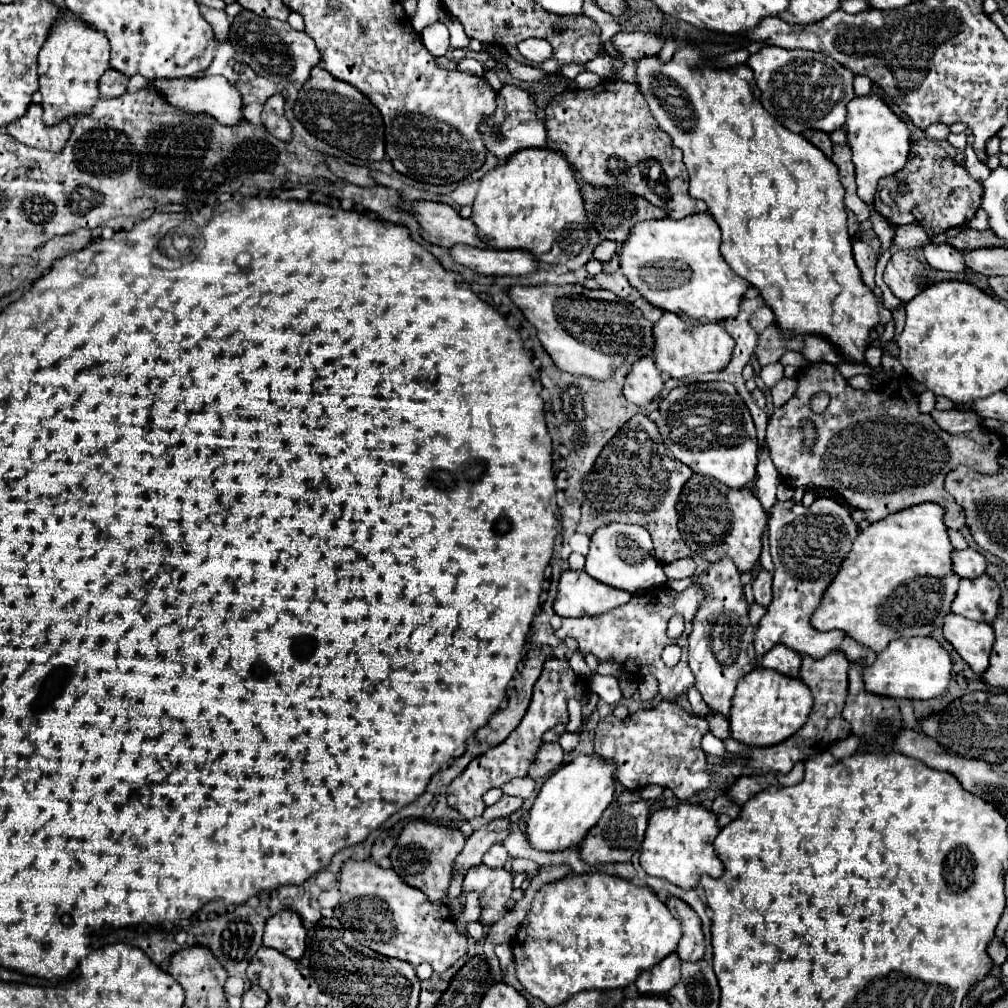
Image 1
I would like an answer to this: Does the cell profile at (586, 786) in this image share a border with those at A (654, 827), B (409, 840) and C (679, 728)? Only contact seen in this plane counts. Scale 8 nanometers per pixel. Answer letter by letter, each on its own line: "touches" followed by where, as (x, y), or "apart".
A: apart
B: apart
C: touches (609, 760)

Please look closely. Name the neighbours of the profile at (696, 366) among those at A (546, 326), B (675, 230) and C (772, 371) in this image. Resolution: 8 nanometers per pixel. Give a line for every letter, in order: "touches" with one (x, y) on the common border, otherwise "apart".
A: touches (654, 339)
B: touches (690, 319)
C: apart

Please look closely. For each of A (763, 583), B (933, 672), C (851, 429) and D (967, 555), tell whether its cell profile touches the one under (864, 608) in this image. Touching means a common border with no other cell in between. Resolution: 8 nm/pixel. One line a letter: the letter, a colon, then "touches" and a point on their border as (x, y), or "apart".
A: apart
B: touches (902, 638)
C: touches (917, 505)
D: touches (952, 565)

